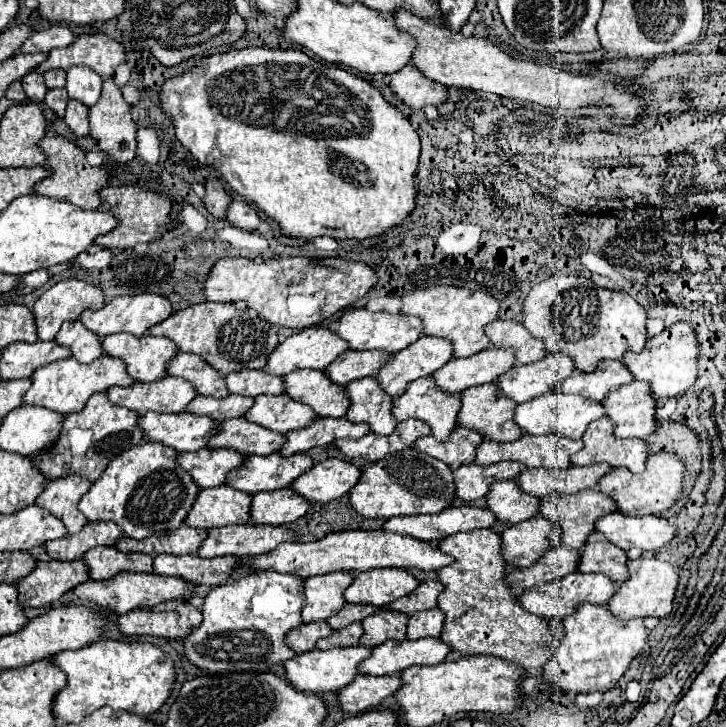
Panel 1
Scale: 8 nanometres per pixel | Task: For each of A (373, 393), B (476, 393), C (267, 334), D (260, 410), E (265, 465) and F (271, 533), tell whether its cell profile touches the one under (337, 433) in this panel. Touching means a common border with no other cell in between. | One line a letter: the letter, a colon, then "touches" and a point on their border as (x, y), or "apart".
A: touches (358, 422)
B: apart
C: apart
D: touches (303, 427)
E: touches (292, 454)
F: apart

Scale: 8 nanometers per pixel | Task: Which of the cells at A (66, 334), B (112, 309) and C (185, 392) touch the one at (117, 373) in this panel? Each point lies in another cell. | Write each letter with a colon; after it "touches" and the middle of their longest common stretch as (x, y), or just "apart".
A: touches (87, 363)
B: apart
C: touches (120, 386)

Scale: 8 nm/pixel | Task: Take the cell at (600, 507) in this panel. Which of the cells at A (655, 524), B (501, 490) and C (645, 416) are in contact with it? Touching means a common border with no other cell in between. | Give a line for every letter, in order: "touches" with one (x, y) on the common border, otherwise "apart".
A: touches (603, 516)
B: touches (540, 507)
C: apart

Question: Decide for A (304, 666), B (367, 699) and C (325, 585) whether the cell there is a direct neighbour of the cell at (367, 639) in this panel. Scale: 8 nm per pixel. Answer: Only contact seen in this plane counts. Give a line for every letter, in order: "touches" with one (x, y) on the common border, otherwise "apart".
A: touches (365, 646)
B: apart
C: apart

